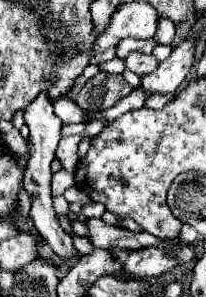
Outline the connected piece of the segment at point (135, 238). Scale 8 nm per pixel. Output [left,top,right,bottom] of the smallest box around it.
[89,218,157,250]

